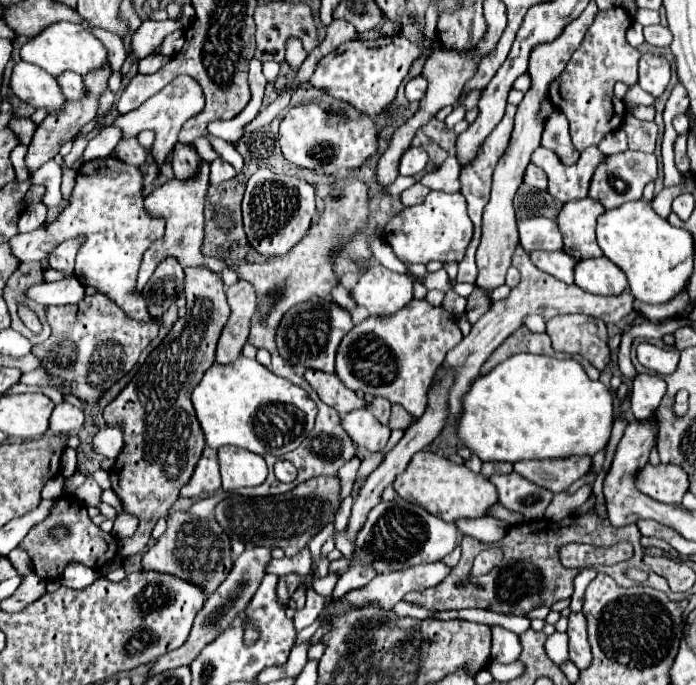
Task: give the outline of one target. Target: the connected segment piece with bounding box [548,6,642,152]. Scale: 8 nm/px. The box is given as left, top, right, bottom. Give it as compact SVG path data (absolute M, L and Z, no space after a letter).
M616 6L616 8L610 8L610 10L598 10L598 14L594 18L594 24L588 28L582 44L578 46L578 50L568 60L564 72L550 82L548 100L568 118L570 136L572 136L574 148L578 152L584 152L588 146L596 146L608 132L614 132L622 124L624 116L616 116L612 88L614 88L614 84L618 80L622 80L622 82L636 82L638 80L638 60L642 58L642 52L632 48L628 44L628 40L626 40L626 30L630 26L632 26L632 18L622 6Z

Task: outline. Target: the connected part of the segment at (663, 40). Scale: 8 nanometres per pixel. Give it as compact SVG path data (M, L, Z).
M646 26L644 28L644 38L648 44L654 44L654 46L668 46L670 40L672 40L672 34L668 30L668 26Z

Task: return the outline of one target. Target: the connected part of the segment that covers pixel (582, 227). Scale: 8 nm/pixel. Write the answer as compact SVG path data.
M590 196L586 200L570 200L558 212L558 228L564 238L564 252L582 258L602 256L600 246L596 244L596 218L604 212L604 206Z

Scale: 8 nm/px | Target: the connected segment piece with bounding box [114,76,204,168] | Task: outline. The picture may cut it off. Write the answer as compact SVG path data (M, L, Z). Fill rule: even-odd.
M178 76L174 82L170 82L164 90L160 90L156 96L148 98L142 106L138 106L136 110L122 114L114 120L114 126L121 128L123 137L134 137L142 130L152 130L156 134L156 140L152 144L150 154L155 160L158 168L164 164L168 154L172 152L174 144L178 142L178 132L182 128L182 124L192 118L194 114L198 114L204 108L204 94L202 88L198 86L196 80L192 80L190 76Z

